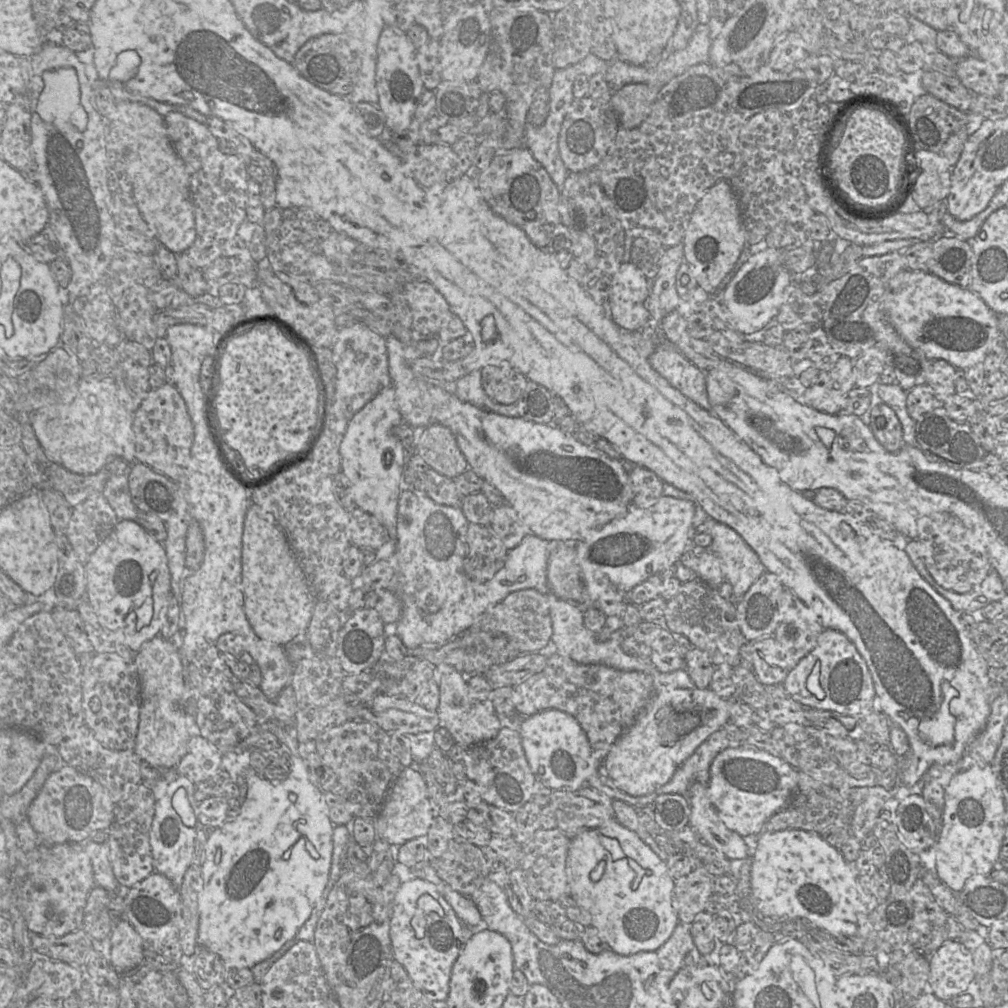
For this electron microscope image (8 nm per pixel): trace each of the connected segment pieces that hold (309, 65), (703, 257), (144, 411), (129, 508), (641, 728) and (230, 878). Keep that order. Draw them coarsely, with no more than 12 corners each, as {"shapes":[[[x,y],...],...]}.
{"shapes":[[[342,34],[309,39],[293,65],[339,96],[352,92],[359,57]],[[720,180],[697,203],[682,245],[714,294],[746,242],[739,201]],[[174,384],[133,416],[135,460],[184,480],[193,425]],[[129,471],[110,474],[102,493],[119,521],[135,521]],[[657,689],[611,746],[604,773],[654,792],[715,731],[712,689]],[[301,756],[251,767],[208,831],[198,944],[269,959],[328,883],[335,826]]]}

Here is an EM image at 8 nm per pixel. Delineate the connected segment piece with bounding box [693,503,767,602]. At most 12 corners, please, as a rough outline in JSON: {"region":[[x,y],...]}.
{"region":[[695,503],[695,527],[706,521],[738,602],[767,570],[732,528],[710,519]]}

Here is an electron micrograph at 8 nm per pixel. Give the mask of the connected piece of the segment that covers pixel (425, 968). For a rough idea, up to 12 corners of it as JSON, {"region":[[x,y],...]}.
{"region":[[402,882],[393,958],[434,1004],[468,940],[434,884]]}

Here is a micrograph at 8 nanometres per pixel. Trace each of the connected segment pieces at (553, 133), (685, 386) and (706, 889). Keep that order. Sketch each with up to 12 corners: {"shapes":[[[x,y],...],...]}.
{"shapes":[[[549,106],[526,122],[524,145],[561,188],[569,171],[559,152],[568,109]],[[662,340],[648,361],[672,387],[711,411],[706,372]],[[696,866],[675,880],[673,907],[691,925],[706,911],[715,877]]]}

